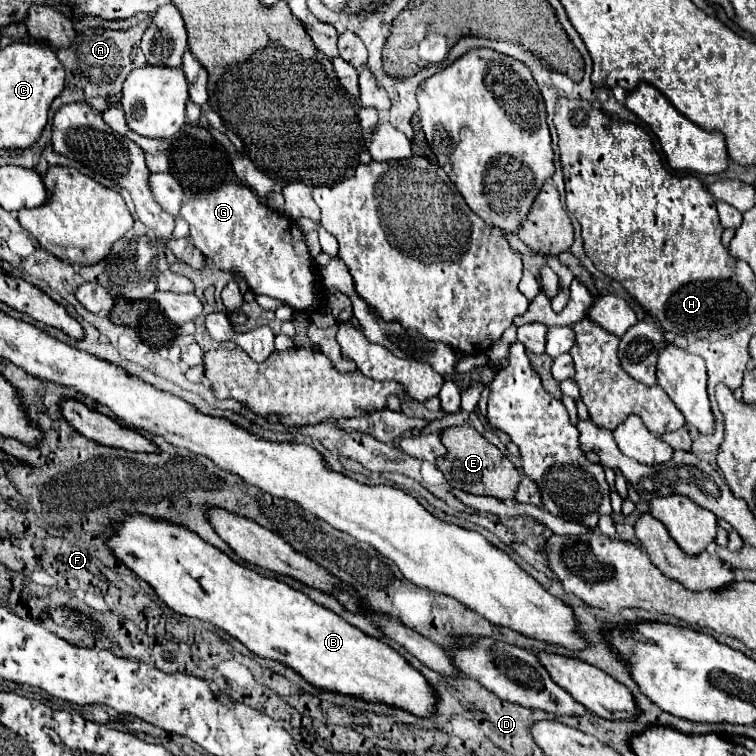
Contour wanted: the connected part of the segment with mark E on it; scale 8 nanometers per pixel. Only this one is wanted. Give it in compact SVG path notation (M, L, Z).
M470 424L446 428L440 436L442 436L442 444L446 446L448 452L440 460L436 460L436 466L454 488L468 492L468 494L494 496L498 500L514 498L516 488L522 480L522 474L494 444L490 444L484 436L480 436Z

